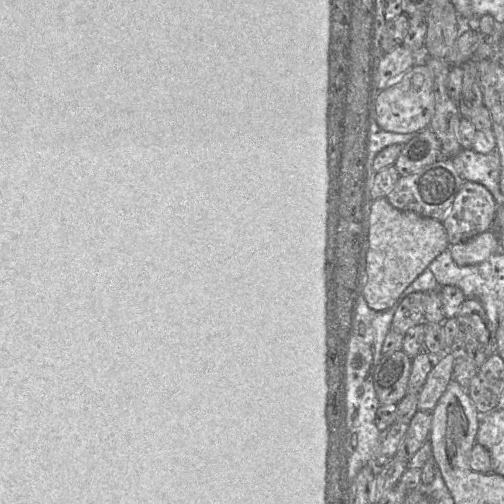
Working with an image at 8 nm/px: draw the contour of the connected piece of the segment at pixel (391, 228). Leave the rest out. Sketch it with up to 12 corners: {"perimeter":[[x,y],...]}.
{"perimeter":[[373,202],[363,294],[376,311],[450,247],[441,221]]}

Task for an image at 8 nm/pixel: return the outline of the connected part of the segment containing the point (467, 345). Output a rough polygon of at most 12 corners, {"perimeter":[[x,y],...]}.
{"perimeter":[[466,298],[452,352],[479,368],[498,353],[482,303]]}

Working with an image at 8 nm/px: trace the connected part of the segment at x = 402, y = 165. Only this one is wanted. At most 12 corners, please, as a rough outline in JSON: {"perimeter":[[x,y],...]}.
{"perimeter":[[430,127],[400,146],[394,167],[403,177],[442,157]]}

